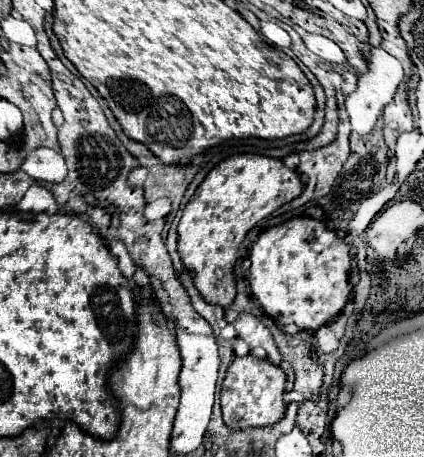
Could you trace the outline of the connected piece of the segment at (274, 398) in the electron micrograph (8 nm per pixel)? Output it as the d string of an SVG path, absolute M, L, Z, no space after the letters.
M252 354L236 356L226 370L226 378L222 382L222 416L224 424L232 430L244 430L250 426L272 426L278 422L286 412L284 396L284 382L286 374L280 366L270 364L268 360L260 360Z

